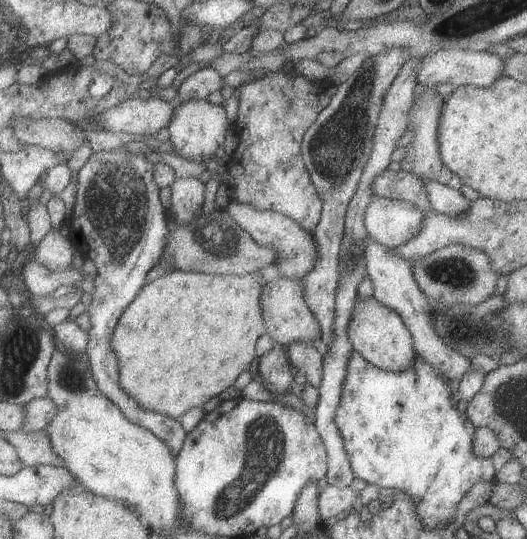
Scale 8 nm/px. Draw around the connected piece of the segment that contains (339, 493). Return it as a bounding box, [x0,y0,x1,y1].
[318,485,357,521]

